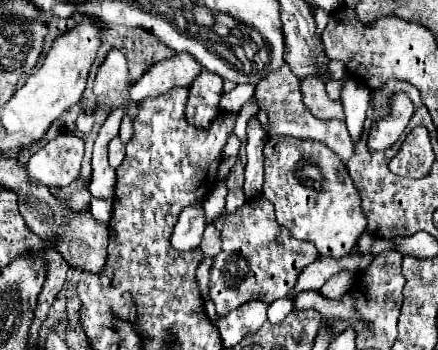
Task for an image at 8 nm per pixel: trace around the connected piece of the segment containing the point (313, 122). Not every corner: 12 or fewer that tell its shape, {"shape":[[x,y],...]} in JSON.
{"shape":[[287,64],[257,84],[257,118],[269,134],[323,142],[347,164],[345,122],[329,126],[303,104]]}

